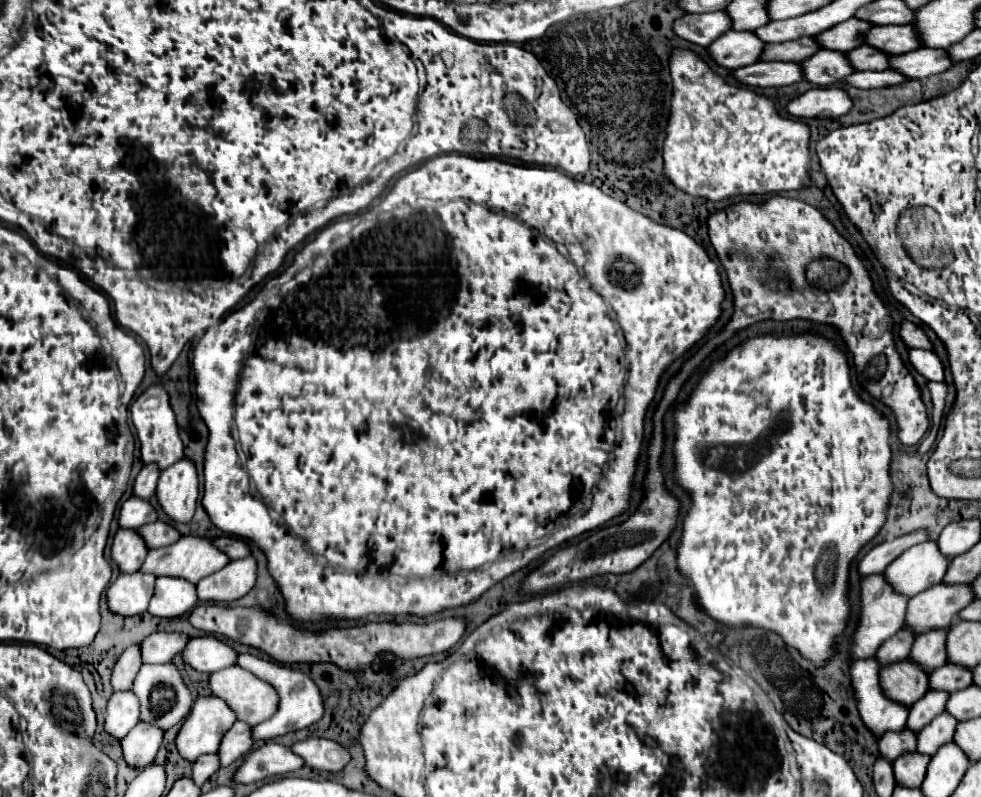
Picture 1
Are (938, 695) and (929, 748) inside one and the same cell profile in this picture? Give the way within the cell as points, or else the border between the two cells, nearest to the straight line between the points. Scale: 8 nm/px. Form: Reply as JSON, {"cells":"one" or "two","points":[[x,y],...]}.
{"cells":"two","points":[[917,733],[920,732],[920,730],[923,730],[924,726],[927,726],[936,716],[943,714],[945,711]]}

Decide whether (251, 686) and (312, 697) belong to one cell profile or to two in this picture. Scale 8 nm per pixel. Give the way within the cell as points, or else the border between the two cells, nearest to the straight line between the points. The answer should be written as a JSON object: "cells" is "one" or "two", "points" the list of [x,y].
{"cells":"two","points":[[237,665],[269,682],[269,685],[272,685],[273,689],[277,690],[280,697],[280,705],[277,707],[277,712],[269,720],[253,727]]}

